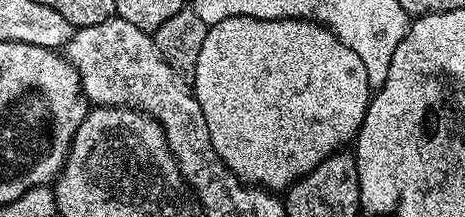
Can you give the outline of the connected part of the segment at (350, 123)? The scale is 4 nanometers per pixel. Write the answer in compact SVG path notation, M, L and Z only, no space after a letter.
M236 16L220 20L220 24L209 27L206 31L204 48L200 48L200 60L196 60L192 78L192 93L200 104L200 112L204 112L204 124L208 124L208 136L212 136L212 148L216 148L218 159L243 182L271 192L285 191L298 178L312 172L312 168L319 166L329 154L339 153L345 147L342 146L345 142L353 143L372 97L368 72L360 56L356 56L356 52L345 46L328 27L320 26L313 20L300 18L282 18L279 22L265 22L259 18Z

